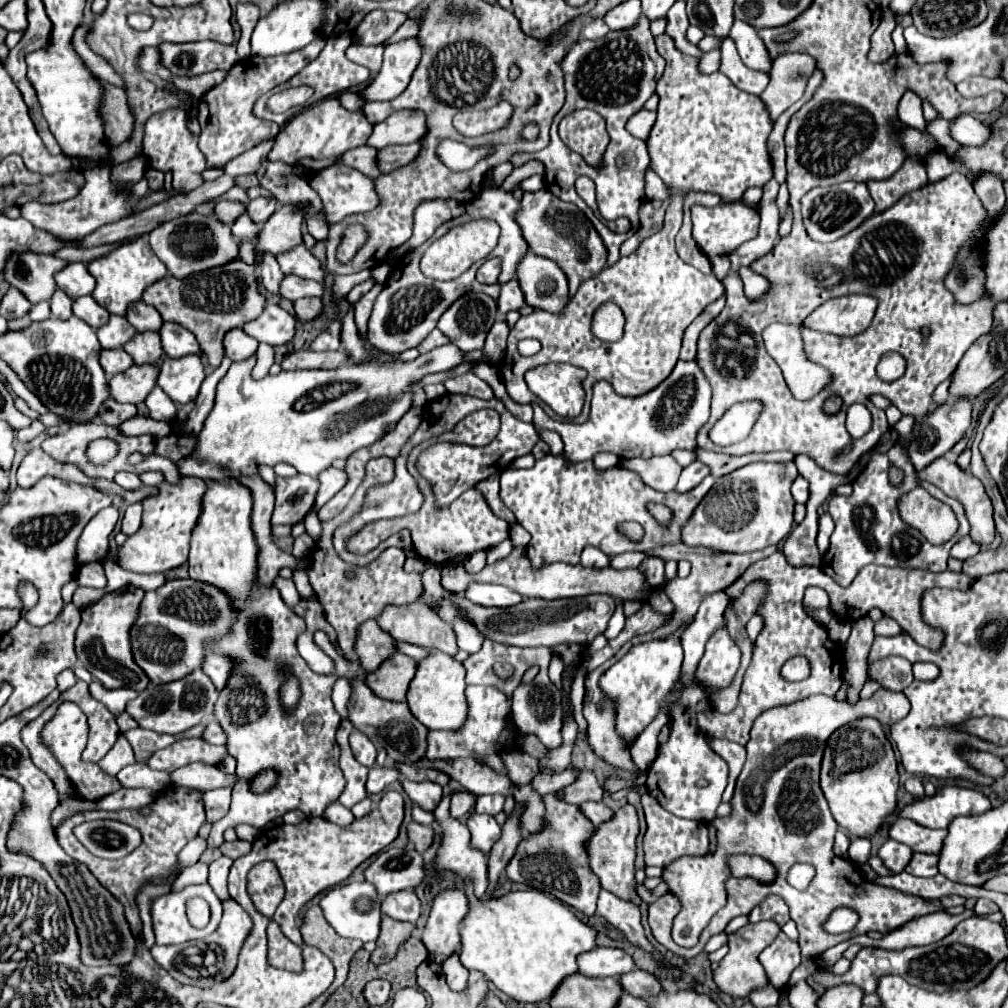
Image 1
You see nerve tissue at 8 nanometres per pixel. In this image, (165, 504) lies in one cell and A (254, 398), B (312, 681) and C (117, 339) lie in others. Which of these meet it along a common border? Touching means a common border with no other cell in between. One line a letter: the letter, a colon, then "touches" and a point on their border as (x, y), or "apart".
A: touches (194, 476)
B: touches (196, 520)
C: apart

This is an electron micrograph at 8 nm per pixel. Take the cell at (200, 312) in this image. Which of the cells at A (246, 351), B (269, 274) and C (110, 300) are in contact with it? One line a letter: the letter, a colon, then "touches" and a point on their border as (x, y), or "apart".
A: touches (225, 334)
B: touches (259, 276)
C: touches (152, 284)

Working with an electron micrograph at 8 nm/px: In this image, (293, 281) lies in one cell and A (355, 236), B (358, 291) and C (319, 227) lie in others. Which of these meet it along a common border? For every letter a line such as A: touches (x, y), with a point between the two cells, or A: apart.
A: apart
B: apart
C: apart

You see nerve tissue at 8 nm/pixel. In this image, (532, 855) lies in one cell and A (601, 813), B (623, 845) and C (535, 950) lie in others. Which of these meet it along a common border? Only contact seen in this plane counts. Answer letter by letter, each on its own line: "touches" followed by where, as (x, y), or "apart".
A: touches (585, 816)
B: touches (588, 859)
C: touches (552, 897)

